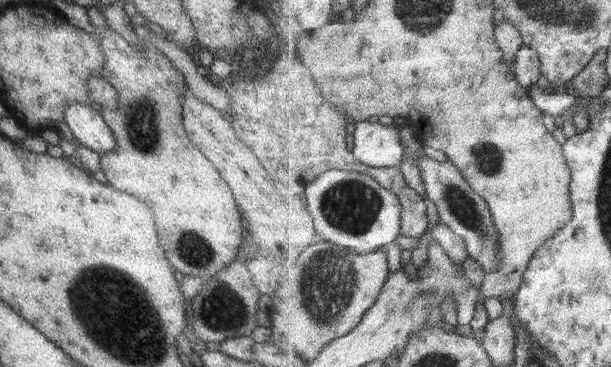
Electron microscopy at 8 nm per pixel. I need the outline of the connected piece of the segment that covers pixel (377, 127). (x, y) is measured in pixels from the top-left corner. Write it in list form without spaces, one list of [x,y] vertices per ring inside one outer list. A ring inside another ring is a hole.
[[[379,122],[355,123],[353,152],[361,163],[371,167],[397,167],[406,158],[398,126]]]

